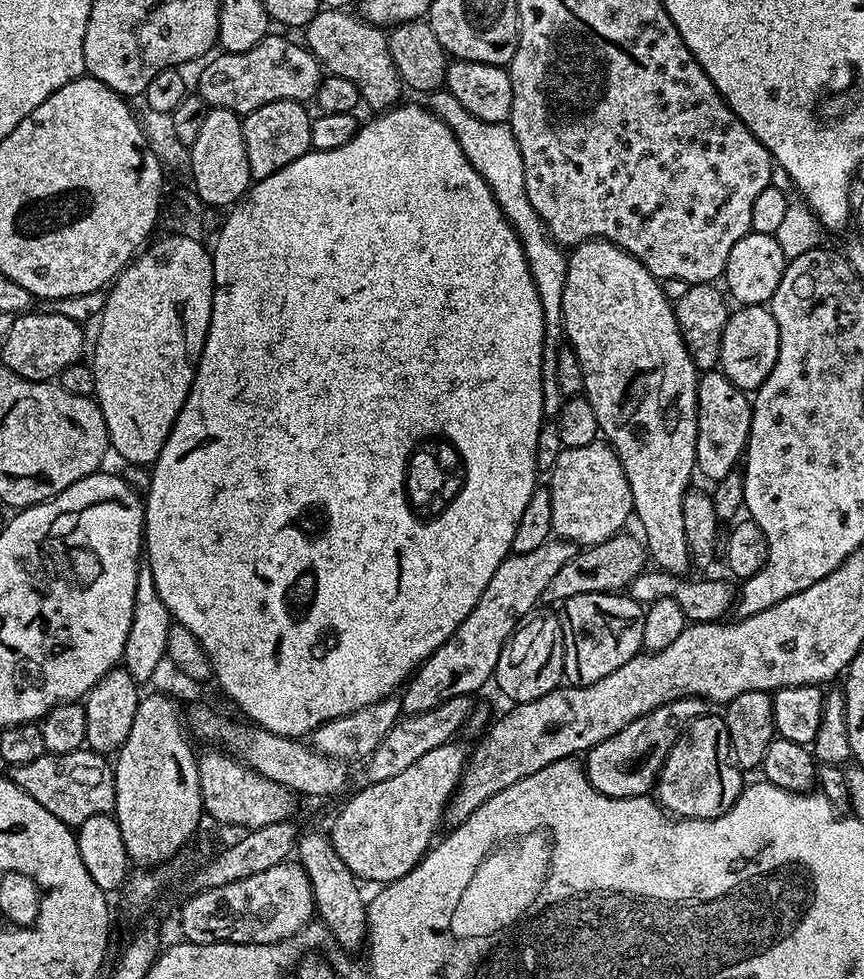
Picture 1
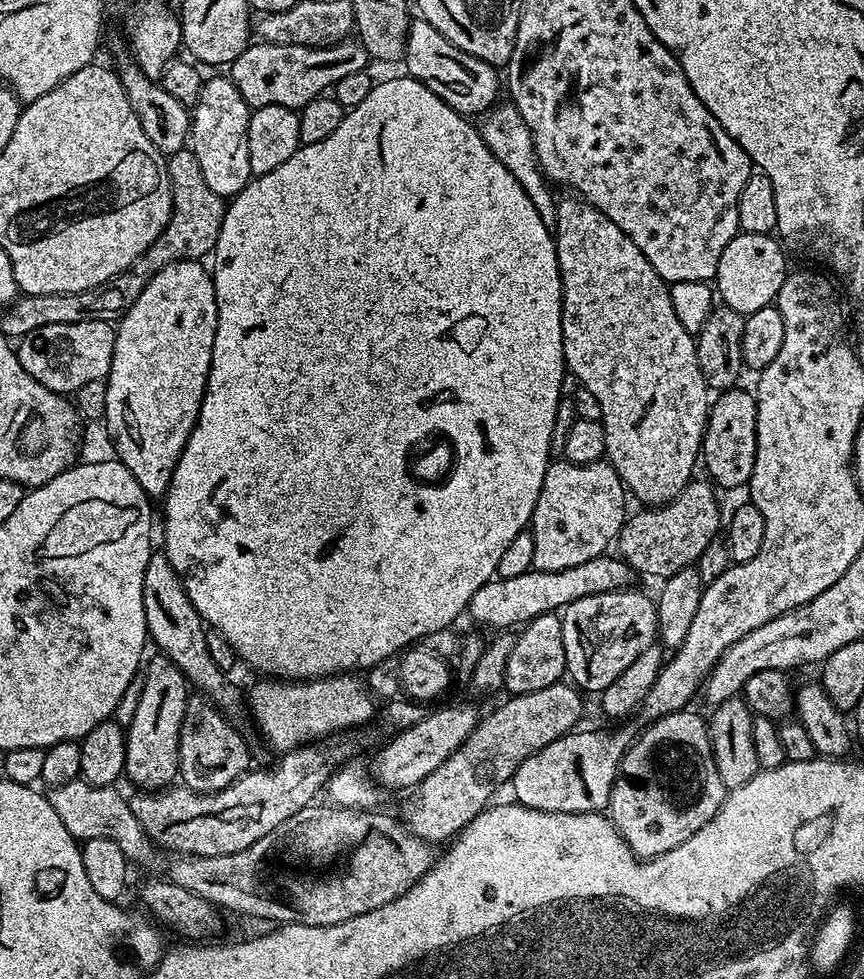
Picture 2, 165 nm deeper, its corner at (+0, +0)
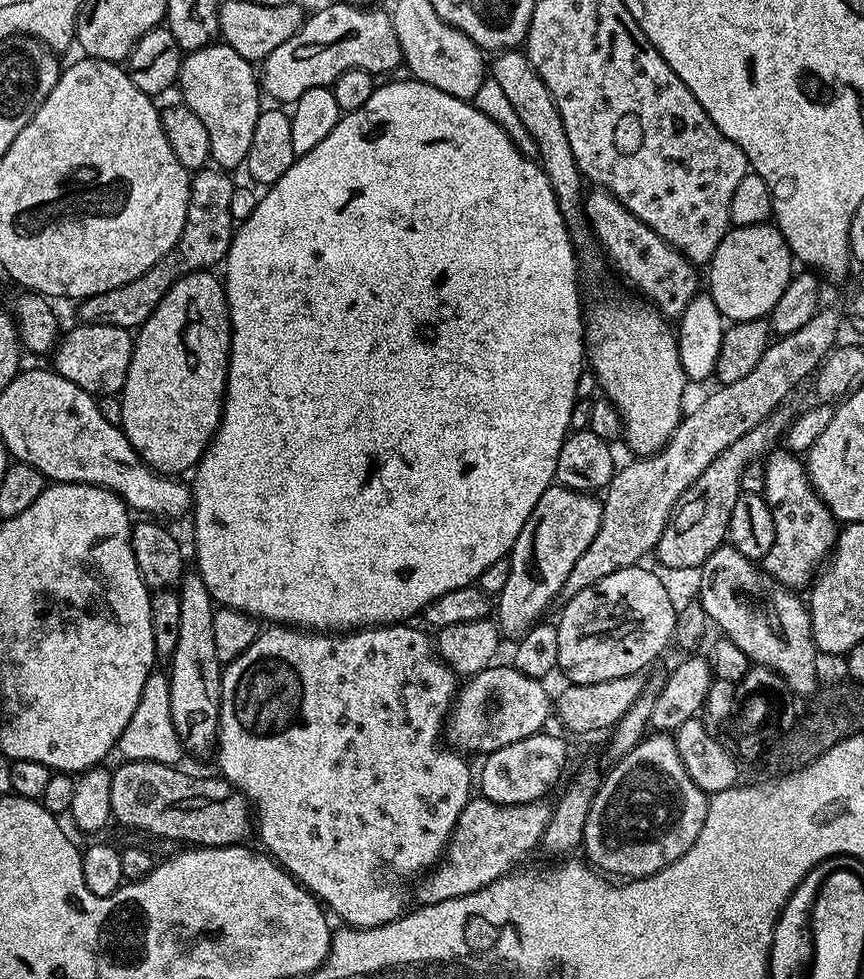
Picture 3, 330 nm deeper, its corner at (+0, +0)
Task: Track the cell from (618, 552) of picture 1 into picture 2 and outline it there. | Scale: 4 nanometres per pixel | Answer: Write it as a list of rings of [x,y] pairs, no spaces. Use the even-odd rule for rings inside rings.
[[[693,479],[684,487],[684,491],[679,496],[675,496],[669,504],[663,506],[648,506],[644,512],[636,512],[625,519],[624,524],[620,528],[618,537],[618,555],[621,560],[627,562],[632,567],[633,573],[644,576],[660,576],[659,578],[667,578],[678,574],[683,568],[695,565],[696,559],[707,550],[712,544],[712,539],[716,536],[716,531],[721,531],[722,516],[720,520],[720,504],[716,501],[717,493],[714,491],[713,485],[707,479]]]

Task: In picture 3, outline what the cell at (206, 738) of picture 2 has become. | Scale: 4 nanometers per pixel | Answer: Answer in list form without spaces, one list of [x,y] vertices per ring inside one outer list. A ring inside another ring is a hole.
[[[185,571],[178,585],[182,606],[178,646],[174,646],[170,663],[172,669],[166,673],[168,701],[172,725],[180,735],[185,753],[204,756],[213,751],[220,734],[220,695],[224,673],[214,650],[214,601],[206,582],[202,582],[199,571]]]

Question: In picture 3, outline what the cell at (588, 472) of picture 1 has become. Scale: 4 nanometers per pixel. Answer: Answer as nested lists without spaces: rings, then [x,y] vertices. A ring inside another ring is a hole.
[[[553,483],[540,495],[538,502],[532,505],[530,518],[518,529],[516,541],[510,546],[510,579],[502,586],[498,597],[498,623],[500,634],[505,641],[515,642],[525,636],[528,631],[541,623],[544,611],[559,597],[566,578],[570,578],[570,570],[574,570],[574,562],[586,554],[586,546],[594,542],[594,534],[598,534],[598,526],[602,522],[603,503],[595,495],[587,492],[575,492]]]

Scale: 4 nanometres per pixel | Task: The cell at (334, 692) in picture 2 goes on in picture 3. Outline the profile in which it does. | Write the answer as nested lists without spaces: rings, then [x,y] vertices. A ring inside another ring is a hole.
[[[408,622],[382,624],[343,634],[301,630],[295,626],[268,626],[246,654],[234,658],[234,662],[223,669],[220,734],[214,749],[219,775],[248,797],[254,809],[254,824],[258,832],[260,828],[260,840],[265,844],[267,855],[323,902],[335,919],[337,916],[344,920],[340,922],[353,928],[382,926],[404,915],[409,907],[408,899],[414,896],[414,881],[440,863],[462,810],[474,796],[474,768],[472,772],[459,751],[448,746],[440,748],[442,733],[457,697],[458,677],[437,655],[433,637],[423,627],[412,626]]]

